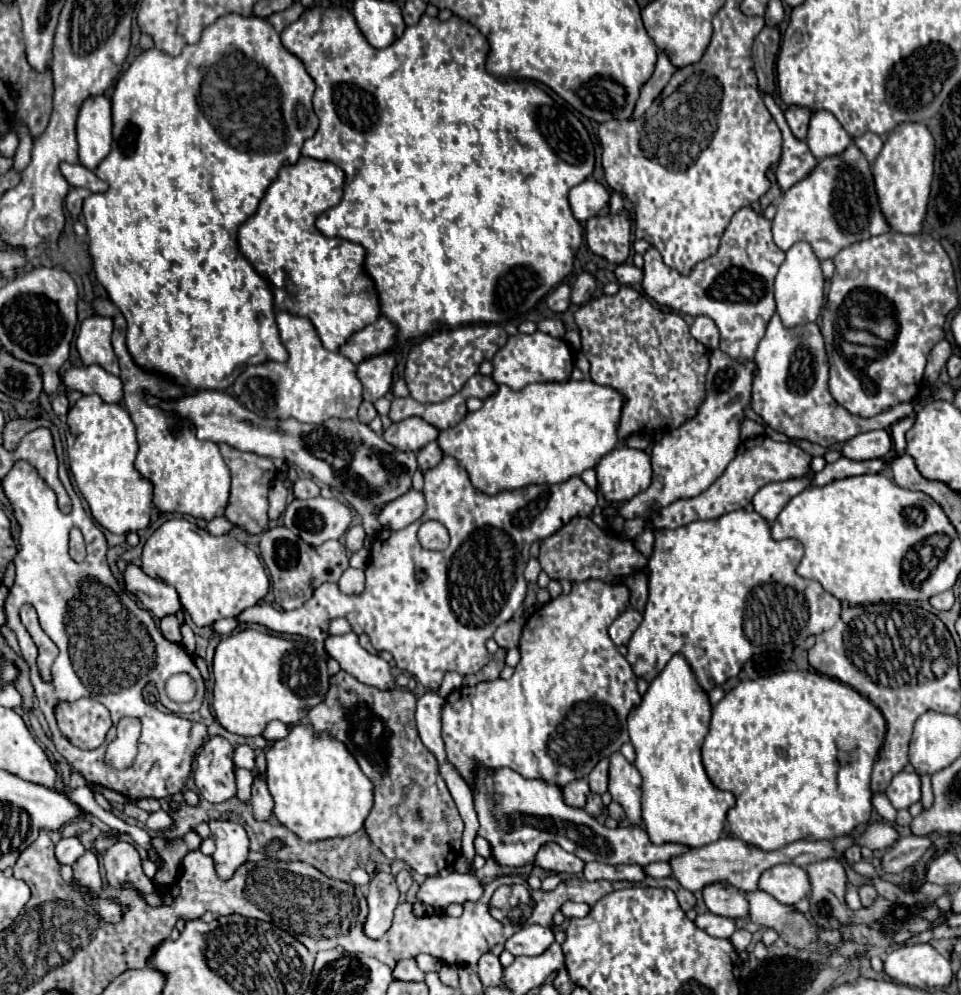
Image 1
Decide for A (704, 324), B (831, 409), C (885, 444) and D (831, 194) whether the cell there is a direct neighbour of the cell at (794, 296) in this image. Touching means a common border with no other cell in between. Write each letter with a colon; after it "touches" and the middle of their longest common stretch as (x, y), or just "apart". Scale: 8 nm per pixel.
A: apart
B: touches (792, 327)
C: apart
D: touches (809, 244)

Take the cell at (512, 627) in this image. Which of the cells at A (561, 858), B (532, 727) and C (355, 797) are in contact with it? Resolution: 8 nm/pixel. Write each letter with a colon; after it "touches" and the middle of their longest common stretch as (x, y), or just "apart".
A: apart
B: touches (520, 636)
C: apart

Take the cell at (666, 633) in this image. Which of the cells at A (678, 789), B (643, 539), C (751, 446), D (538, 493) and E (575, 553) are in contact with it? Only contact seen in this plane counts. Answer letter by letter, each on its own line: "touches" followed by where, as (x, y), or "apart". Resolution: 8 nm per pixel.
A: touches (687, 664)
B: touches (653, 544)
C: touches (698, 520)
D: apart
E: touches (647, 595)

